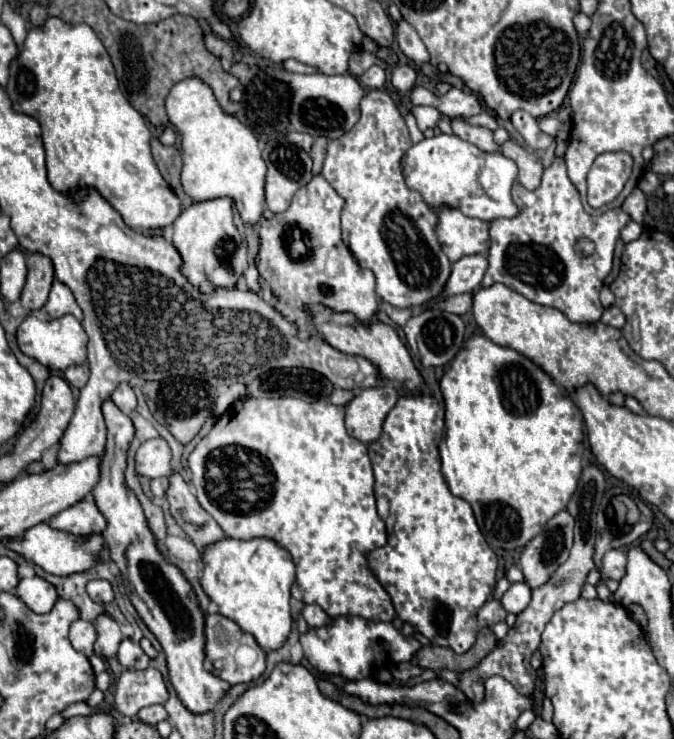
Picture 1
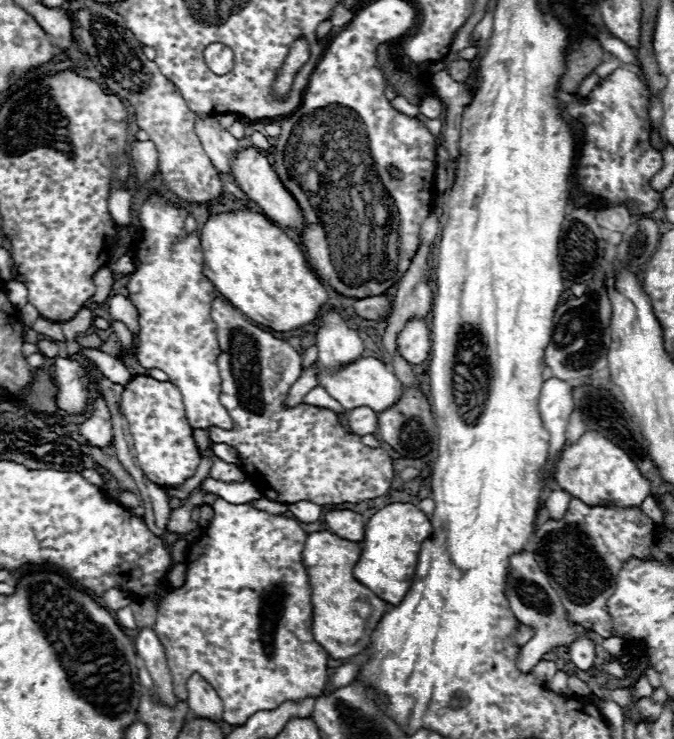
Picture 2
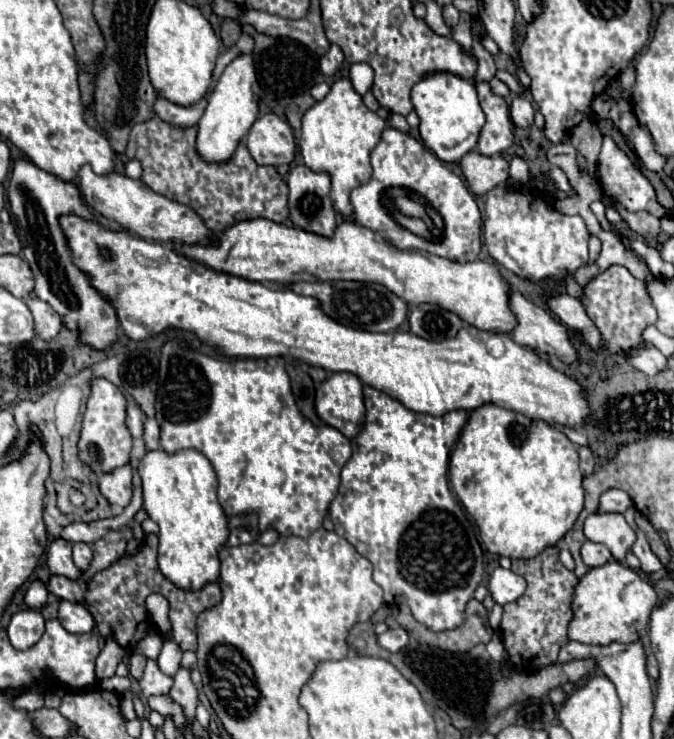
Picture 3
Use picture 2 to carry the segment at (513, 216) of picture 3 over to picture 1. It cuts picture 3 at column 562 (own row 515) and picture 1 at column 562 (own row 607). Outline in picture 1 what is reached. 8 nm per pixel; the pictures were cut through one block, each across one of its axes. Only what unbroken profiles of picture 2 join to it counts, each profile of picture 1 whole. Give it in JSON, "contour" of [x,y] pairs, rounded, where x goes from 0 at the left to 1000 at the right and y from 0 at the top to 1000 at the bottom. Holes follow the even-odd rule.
{"contour":[[[822,214],[795,257],[783,260],[766,246],[760,252],[760,271],[772,287],[763,295],[727,300],[730,330],[715,387],[742,382],[795,411],[828,417],[849,436],[887,436],[896,422],[887,406],[893,379],[908,363],[905,346],[911,346],[920,309],[935,300],[935,292],[923,281],[875,292],[861,273],[855,252],[840,235],[834,214]],[[858,322],[875,322],[884,333],[881,344],[855,346],[849,333]]]}

